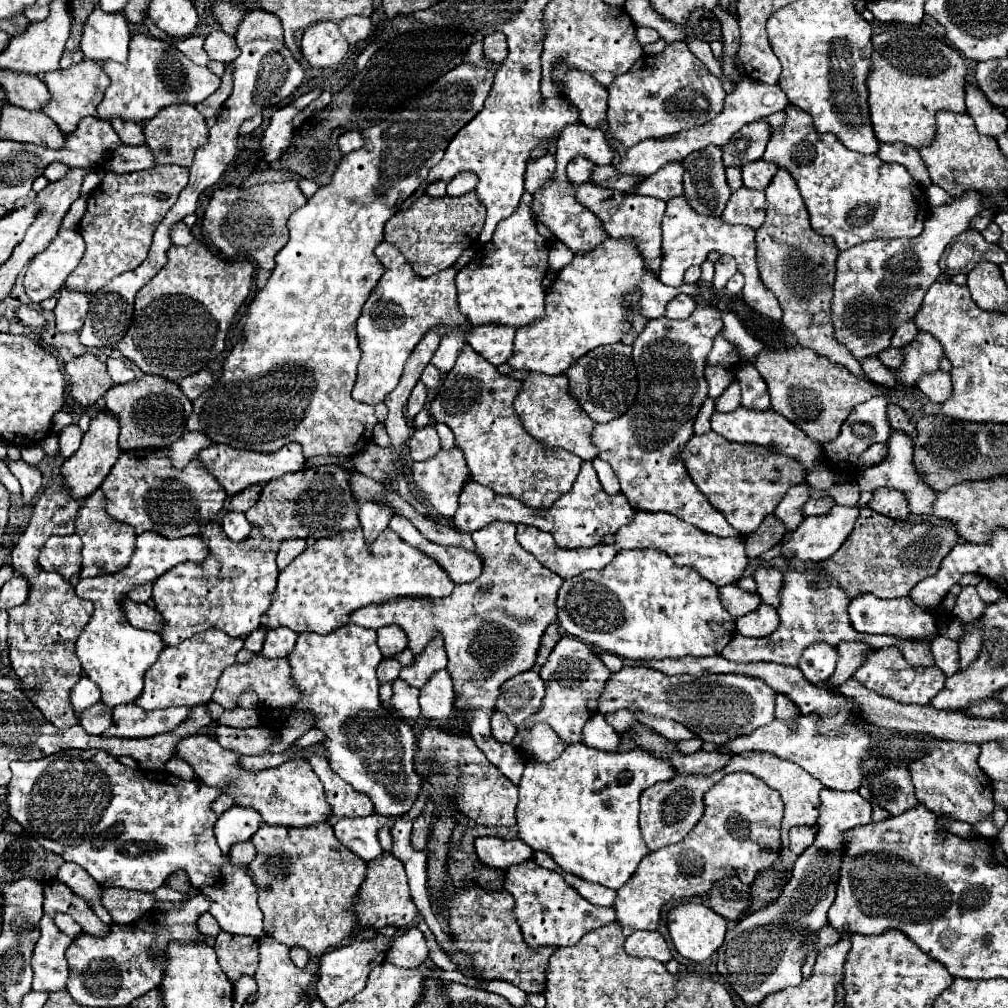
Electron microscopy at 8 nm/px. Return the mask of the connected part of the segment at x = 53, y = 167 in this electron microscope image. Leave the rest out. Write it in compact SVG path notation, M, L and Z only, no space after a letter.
M55 161L55 163L51 163L51 165L45 169L43 175L45 175L49 181L59 181L59 179L63 179L63 175L67 175L67 171L69 171L69 167L65 167L65 163Z

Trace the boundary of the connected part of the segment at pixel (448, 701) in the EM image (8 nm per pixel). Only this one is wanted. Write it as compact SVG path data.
M447 669L433 673L429 683L421 687L419 705L421 705L421 715L427 719L449 717L453 713L453 701L455 701L455 691L453 691L453 681L447 675Z

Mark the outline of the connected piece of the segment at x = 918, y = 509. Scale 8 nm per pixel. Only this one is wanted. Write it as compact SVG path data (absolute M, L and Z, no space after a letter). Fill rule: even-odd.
M901 431L891 433L891 437L889 437L889 455L885 457L885 461L861 471L861 475L857 479L857 485L859 485L861 491L875 491L879 487L889 487L889 489L901 491L903 495L907 495L905 499L907 499L909 511L913 515L917 515L917 517L931 515L931 507L933 507L933 501L935 501L935 489L929 487L925 475L921 475L913 467L913 441Z

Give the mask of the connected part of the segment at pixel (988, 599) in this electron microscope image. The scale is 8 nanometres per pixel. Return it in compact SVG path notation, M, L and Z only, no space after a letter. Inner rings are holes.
M983 579L983 581L977 585L977 593L979 593L979 597L981 597L985 603L993 603L993 601L997 601L997 599L1003 595L995 585L991 585L989 579Z

